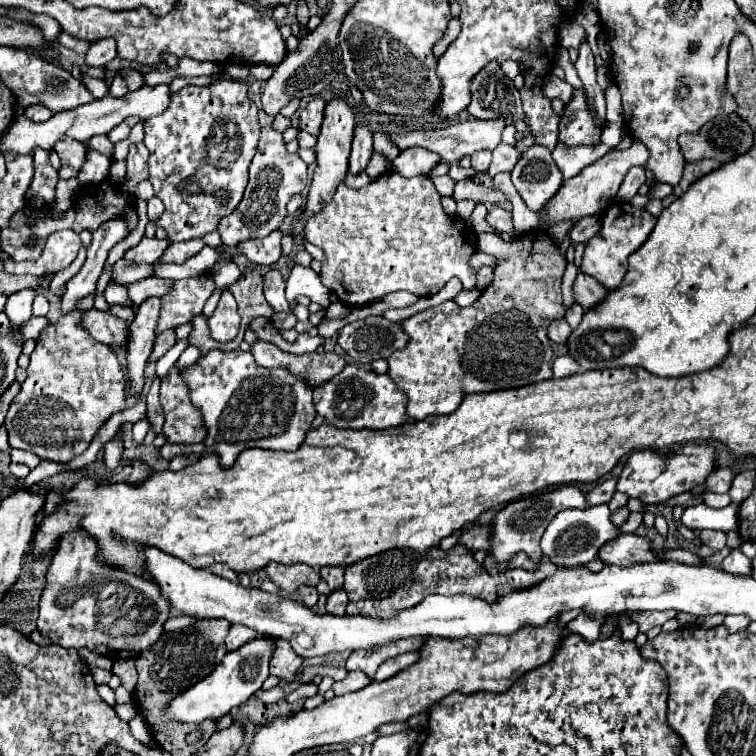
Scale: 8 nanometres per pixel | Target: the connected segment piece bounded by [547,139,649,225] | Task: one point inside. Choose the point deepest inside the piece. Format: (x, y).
(587, 194)

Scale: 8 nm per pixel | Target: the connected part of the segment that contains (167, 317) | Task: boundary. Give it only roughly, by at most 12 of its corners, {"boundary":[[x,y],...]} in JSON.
{"boundary":[[209,273],[175,281],[161,297],[157,333],[201,315],[215,285]]}

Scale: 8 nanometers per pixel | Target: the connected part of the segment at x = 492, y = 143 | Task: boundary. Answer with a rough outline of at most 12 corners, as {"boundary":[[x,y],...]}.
{"boundary":[[469,119],[437,131],[389,135],[405,151],[425,147],[449,165],[501,143],[505,119]]}

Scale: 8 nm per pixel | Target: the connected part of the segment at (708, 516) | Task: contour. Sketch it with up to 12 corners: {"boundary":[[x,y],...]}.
{"boundary":[[705,503],[687,507],[681,521],[689,529],[739,529],[739,505],[723,509]]}

